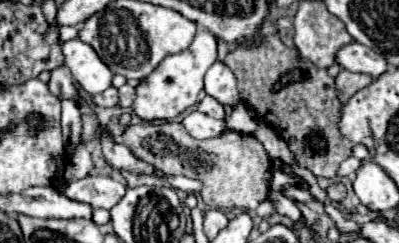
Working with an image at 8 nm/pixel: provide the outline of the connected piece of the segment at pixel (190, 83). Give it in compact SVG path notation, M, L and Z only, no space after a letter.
M198 30L190 48L186 48L184 52L166 56L154 68L154 72L150 76L140 80L140 84L136 86L136 100L132 104L134 114L144 122L178 118L192 104L196 104L198 94L204 88L204 84L202 84L204 74L214 62L216 62L216 38L206 30Z

